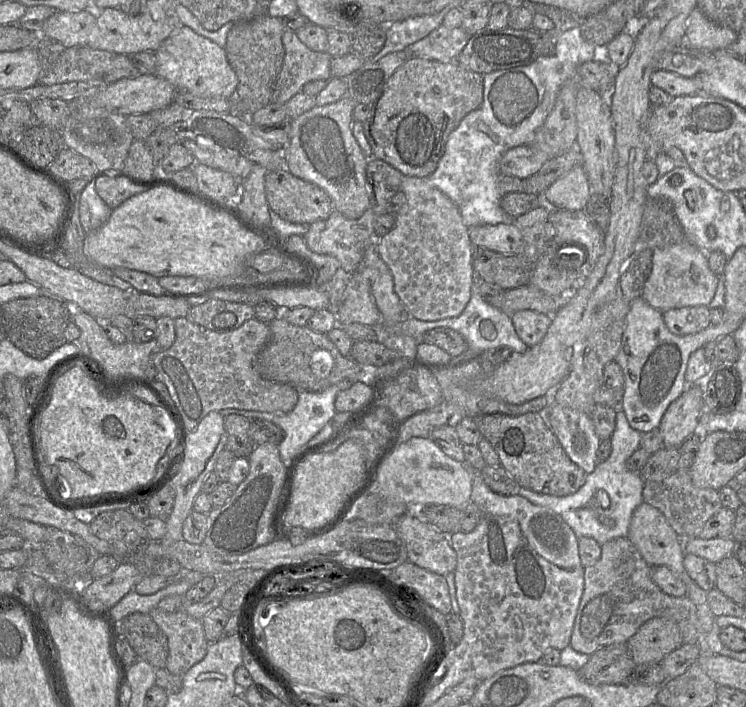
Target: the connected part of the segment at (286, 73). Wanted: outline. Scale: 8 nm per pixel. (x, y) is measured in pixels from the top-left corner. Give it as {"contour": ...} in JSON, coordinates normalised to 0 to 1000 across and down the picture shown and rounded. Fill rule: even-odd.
{"contour":[[[381,38],[378,62],[382,79],[373,106],[362,146],[382,147],[390,137],[403,130],[405,123],[417,115],[445,110],[444,79],[438,74],[414,69],[397,50]]]}

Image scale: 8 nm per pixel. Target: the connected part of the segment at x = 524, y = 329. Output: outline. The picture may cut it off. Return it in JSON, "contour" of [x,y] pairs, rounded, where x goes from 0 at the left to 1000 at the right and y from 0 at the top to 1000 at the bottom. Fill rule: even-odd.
{"contour":[[[706,437],[688,443],[685,453],[693,474],[710,492],[728,481],[740,448],[741,446]]]}

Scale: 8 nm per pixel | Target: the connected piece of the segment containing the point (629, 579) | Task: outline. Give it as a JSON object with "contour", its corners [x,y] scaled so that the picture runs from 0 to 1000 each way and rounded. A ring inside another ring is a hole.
{"contour":[[[840,760],[806,771],[803,793],[783,806],[783,833],[763,912],[772,922],[794,926],[820,911],[839,911],[865,880],[875,874],[903,878],[912,890],[916,911],[937,911],[933,856],[920,842],[903,844],[889,837],[875,823],[873,806]]]}

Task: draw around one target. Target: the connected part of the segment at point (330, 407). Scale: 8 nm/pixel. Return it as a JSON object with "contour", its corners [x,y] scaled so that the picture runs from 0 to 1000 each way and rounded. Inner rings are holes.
{"contour":[[[458,537],[449,545],[442,546],[434,553],[426,554],[413,554],[413,553],[401,553],[399,566],[394,579],[387,584],[381,584],[378,581],[369,583],[349,583],[338,580],[320,580],[315,577],[306,577],[298,580],[296,584],[300,588],[308,586],[323,587],[332,593],[350,593],[367,598],[378,610],[378,621],[371,628],[374,635],[374,642],[381,655],[385,655],[395,641],[402,636],[410,635],[420,629],[410,631],[406,634],[414,622],[417,622],[429,608],[438,601],[445,591],[452,584],[448,570],[450,560],[454,554],[461,550],[466,550],[476,540],[475,537]]]}

